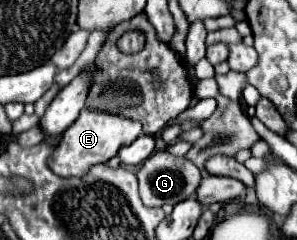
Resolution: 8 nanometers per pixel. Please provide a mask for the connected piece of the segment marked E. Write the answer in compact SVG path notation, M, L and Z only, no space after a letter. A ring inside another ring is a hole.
M83 110L79 118L63 132L61 142L57 144L51 160L47 160L49 168L57 176L85 176L91 166L105 164L113 156L117 156L119 148L131 144L141 134L141 124L135 120L127 120L115 114L97 112L97 110Z

